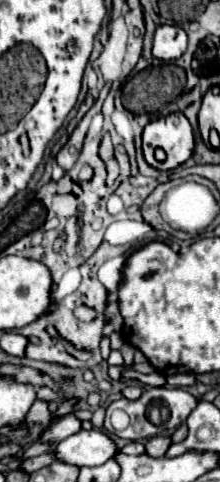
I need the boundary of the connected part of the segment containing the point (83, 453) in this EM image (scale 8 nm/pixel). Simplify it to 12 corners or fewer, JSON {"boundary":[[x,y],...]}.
{"boundary":[[99,428],[81,430],[55,448],[61,462],[101,466],[119,452]]}

